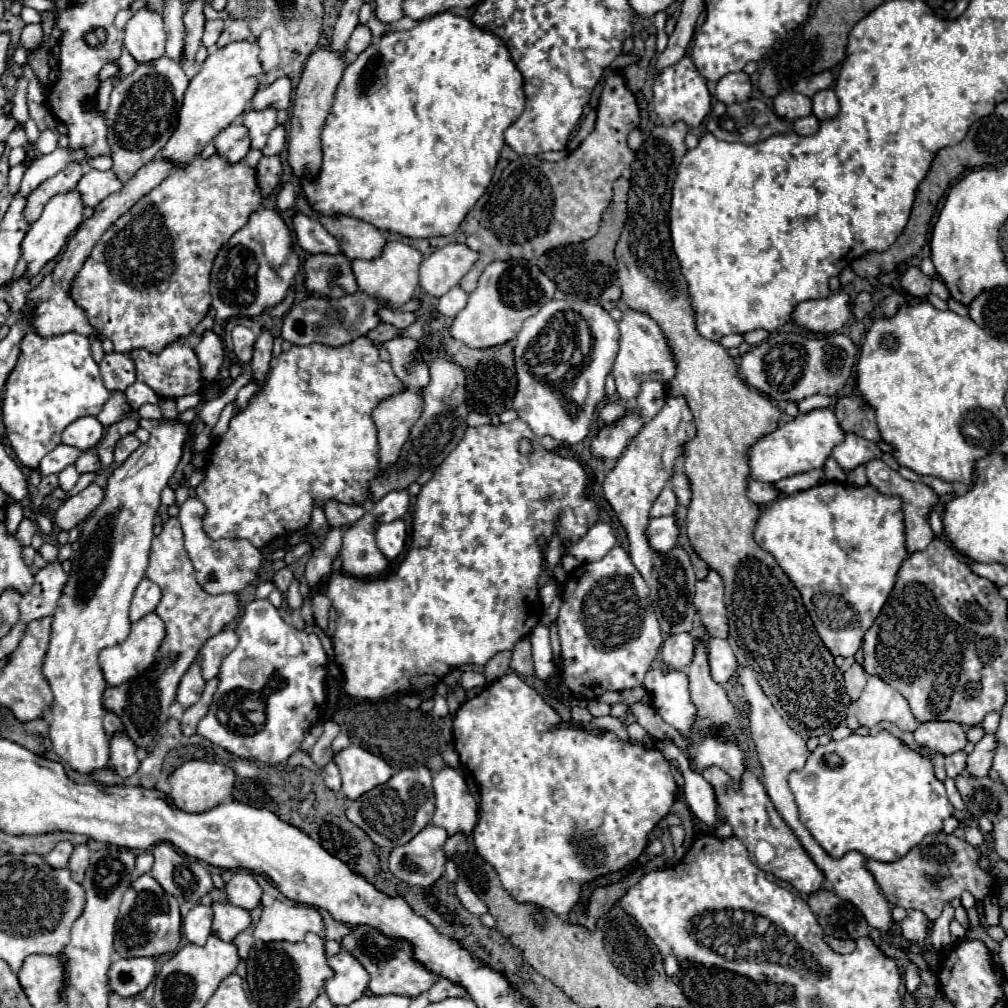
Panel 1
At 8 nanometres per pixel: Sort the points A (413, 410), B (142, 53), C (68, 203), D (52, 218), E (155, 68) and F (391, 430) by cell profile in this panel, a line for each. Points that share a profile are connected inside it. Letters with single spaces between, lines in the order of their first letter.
A F
B
C D
E

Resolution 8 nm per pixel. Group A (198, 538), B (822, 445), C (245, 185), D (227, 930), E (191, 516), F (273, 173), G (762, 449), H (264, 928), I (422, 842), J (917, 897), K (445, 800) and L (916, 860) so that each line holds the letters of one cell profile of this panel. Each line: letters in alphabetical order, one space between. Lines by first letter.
A E
B G
C
D
F
H
I
J L
K

